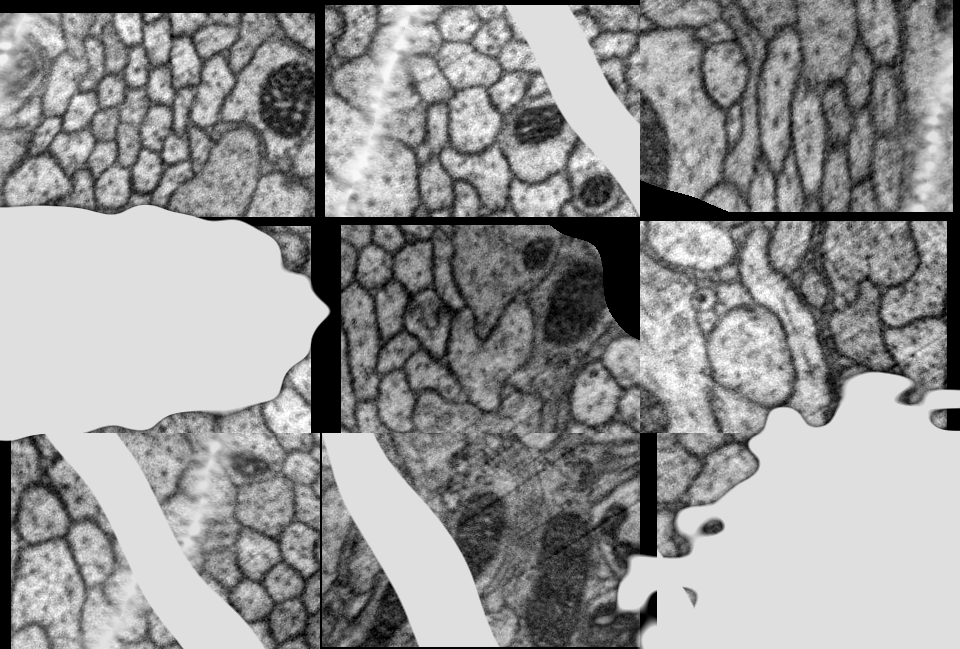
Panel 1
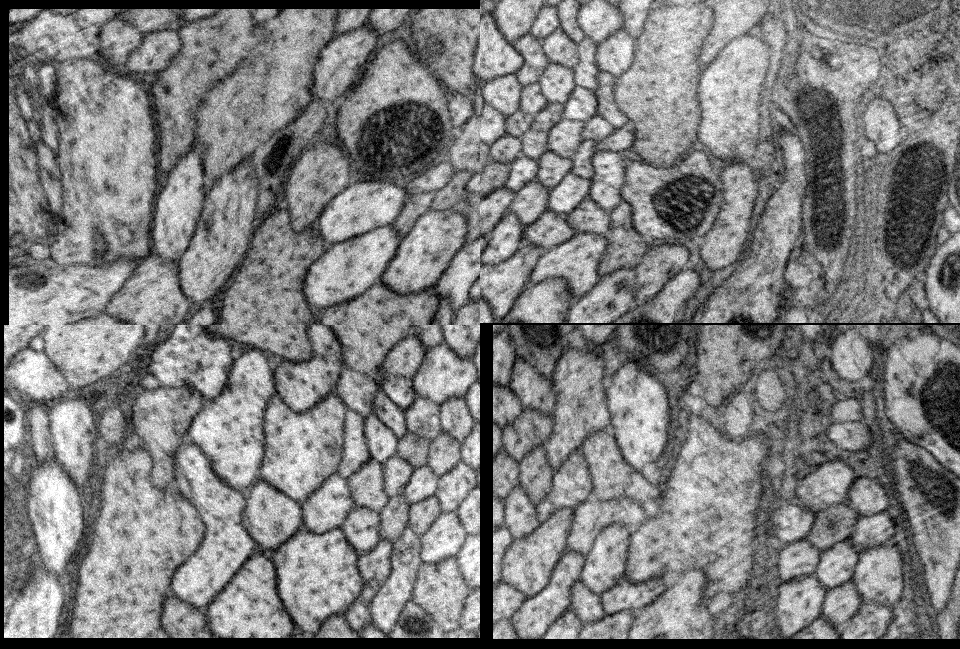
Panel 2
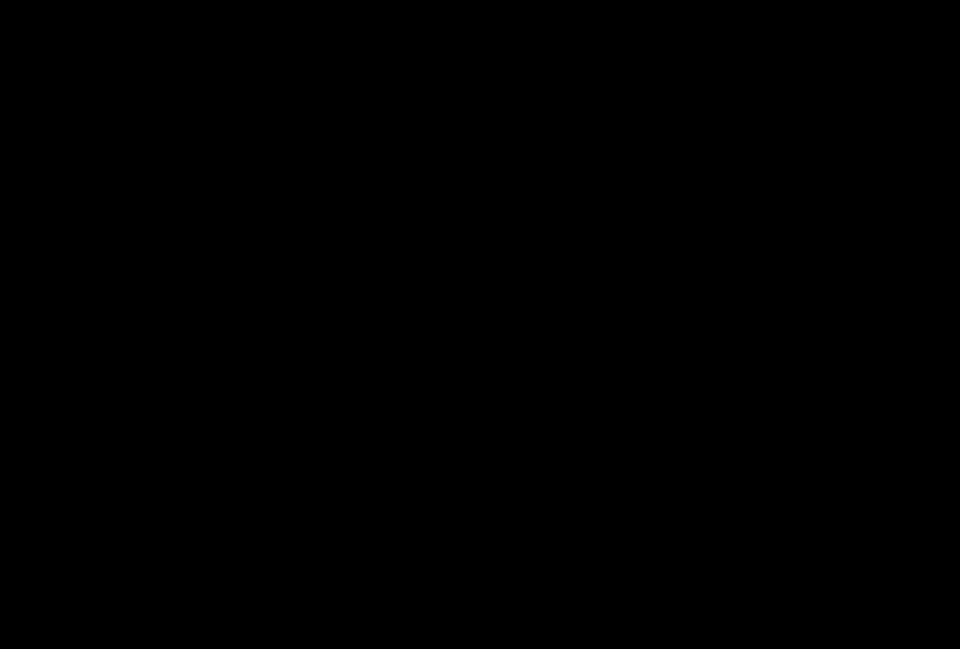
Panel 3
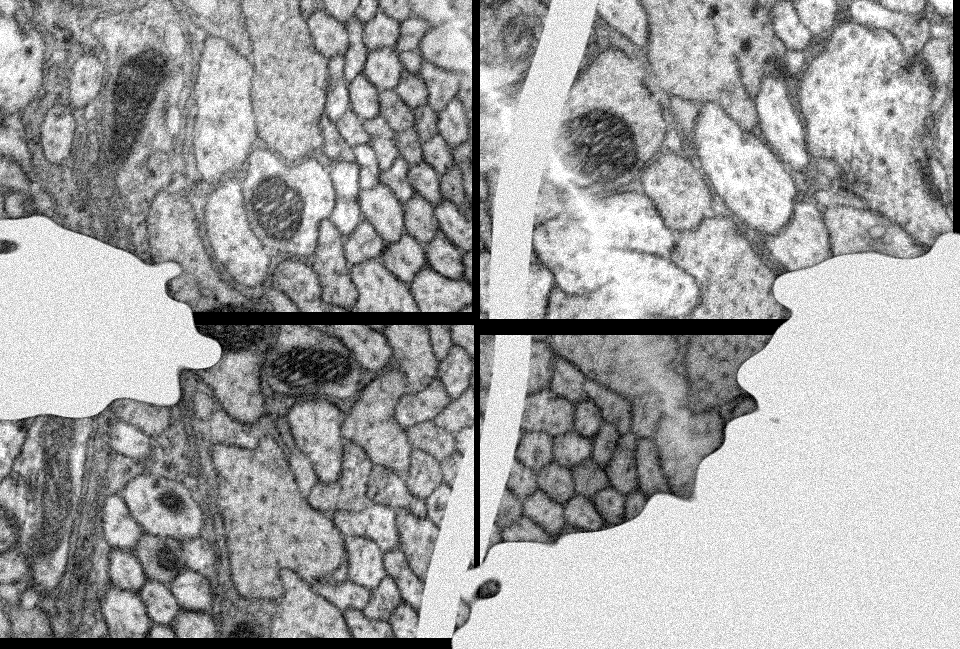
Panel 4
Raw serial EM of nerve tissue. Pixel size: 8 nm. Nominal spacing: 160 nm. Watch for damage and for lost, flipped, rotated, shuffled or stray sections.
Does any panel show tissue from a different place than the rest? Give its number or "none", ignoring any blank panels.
none

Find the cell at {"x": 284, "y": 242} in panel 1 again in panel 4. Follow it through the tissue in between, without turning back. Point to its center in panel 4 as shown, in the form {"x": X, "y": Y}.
{"x": 742, "y": 348}

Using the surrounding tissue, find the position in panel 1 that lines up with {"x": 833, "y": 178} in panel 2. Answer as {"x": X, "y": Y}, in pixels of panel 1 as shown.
{"x": 394, "y": 608}

